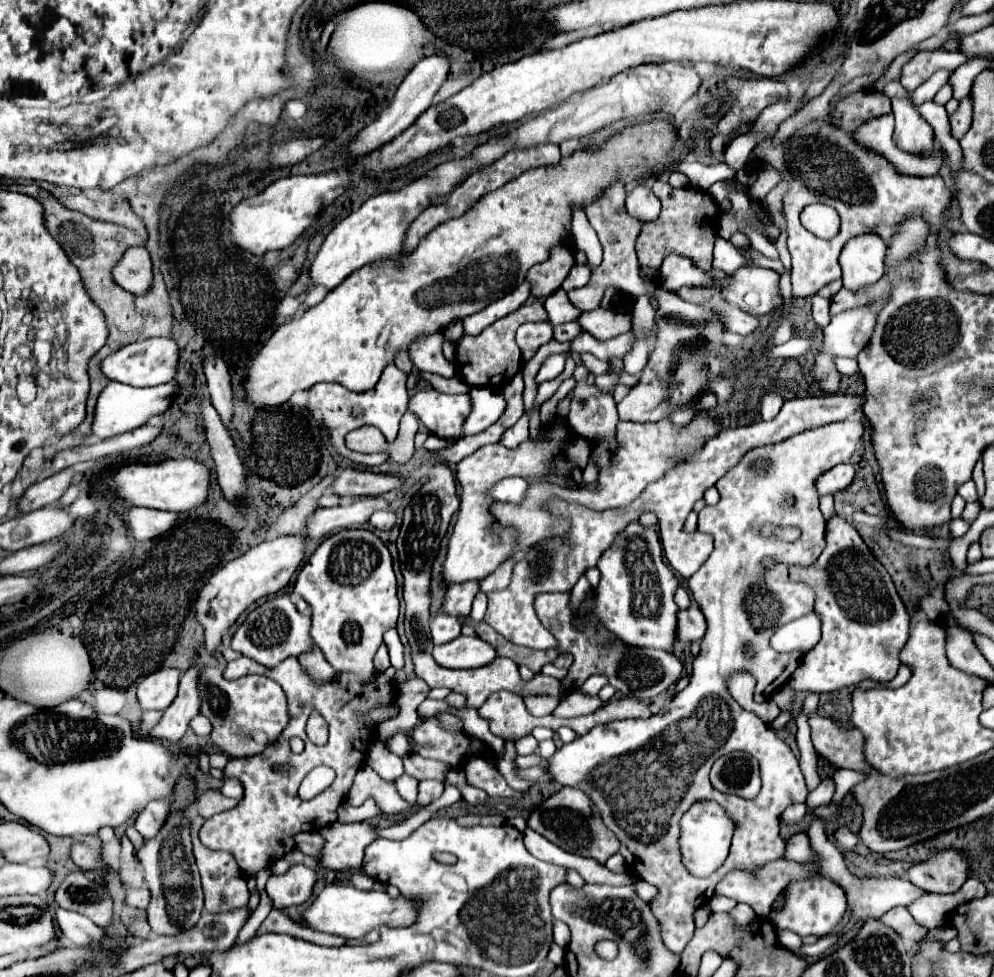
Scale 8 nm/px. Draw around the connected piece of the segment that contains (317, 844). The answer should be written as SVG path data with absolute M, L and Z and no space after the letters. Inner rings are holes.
M318 831L296 834L294 840L296 847L309 856L317 856L324 845L324 839Z

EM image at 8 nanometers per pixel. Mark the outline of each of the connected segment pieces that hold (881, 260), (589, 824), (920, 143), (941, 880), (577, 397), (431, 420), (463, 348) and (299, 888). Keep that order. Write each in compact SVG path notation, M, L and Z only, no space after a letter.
M875 234L851 238L839 256L843 288L855 292L863 286L875 284L885 270L885 252L887 246Z
M565 786L561 792L553 794L549 800L545 800L539 808L533 810L533 814L529 816L527 824L543 834L547 840L551 840L553 844L565 848L567 852L575 852L579 856L587 856L587 858L595 858L601 864L613 856L619 850L619 840L617 836L603 824L601 816L593 812L591 808L591 798L577 790L577 788L569 788Z
M909 98L893 100L893 116L895 116L895 132L893 142L897 148L909 154L927 154L935 146L933 128L919 116L917 108Z
M947 850L929 856L921 864L909 868L909 882L925 892L949 894L957 892L967 880L969 862L961 852Z
M577 382L567 422L579 436L591 442L613 440L619 422L617 404L611 394L599 392L585 382Z
M421 390L409 400L409 410L435 436L445 440L457 440L461 438L463 424L471 412L471 396L451 396L437 390Z
M533 300L531 304L529 302L521 304L509 316L487 326L477 338L463 336L459 340L459 344L457 344L457 370L469 386L485 386L485 388L503 386L521 370L521 350L513 342L513 336L517 332L517 326L521 326L523 322L549 322L549 316L547 316L541 300Z
M297 864L291 866L291 870L283 876L271 876L267 880L267 894L273 898L275 908L299 906L311 898L315 882L317 882L315 870Z

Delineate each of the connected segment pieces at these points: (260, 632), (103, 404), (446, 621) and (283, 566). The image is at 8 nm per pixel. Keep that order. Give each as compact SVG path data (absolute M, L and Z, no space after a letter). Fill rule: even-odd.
M285 594L285 596L273 598L267 604L255 608L247 616L247 620L237 628L237 632L233 634L231 648L241 652L247 658L259 662L261 666L275 668L285 658L299 656L301 652L305 652L313 646L313 640L309 636L309 628L311 628L311 618L299 614L295 604L291 602L291 598Z
M111 382L97 400L93 436L109 438L109 436L117 436L117 434L123 434L123 432L129 432L129 430L135 430L135 428L147 424L147 420L151 416L157 416L157 414L163 414L169 410L169 406L173 404L179 390L181 388L177 382L169 382L169 384L153 386L153 388L135 388L135 386L127 386L121 382Z
M437 614L431 620L431 634L433 634L433 644L445 644L461 634L461 624L455 616Z
M301 534L291 536L277 536L273 540L265 540L257 546L253 546L243 556L227 562L223 568L219 568L203 586L195 610L197 620L201 622L204 629L206 649L214 653L221 642L223 632L234 624L235 620L257 600L277 594L281 588L285 588L293 576L293 572L299 568L301 560L305 558L307 538Z

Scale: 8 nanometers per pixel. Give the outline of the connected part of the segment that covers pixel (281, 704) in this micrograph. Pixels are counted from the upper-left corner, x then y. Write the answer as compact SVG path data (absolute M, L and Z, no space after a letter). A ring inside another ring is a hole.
M203 666L199 690L201 714L205 714L213 724L211 740L227 756L253 756L263 752L281 736L289 722L287 696L283 688L267 676L241 676L229 682L219 668Z

